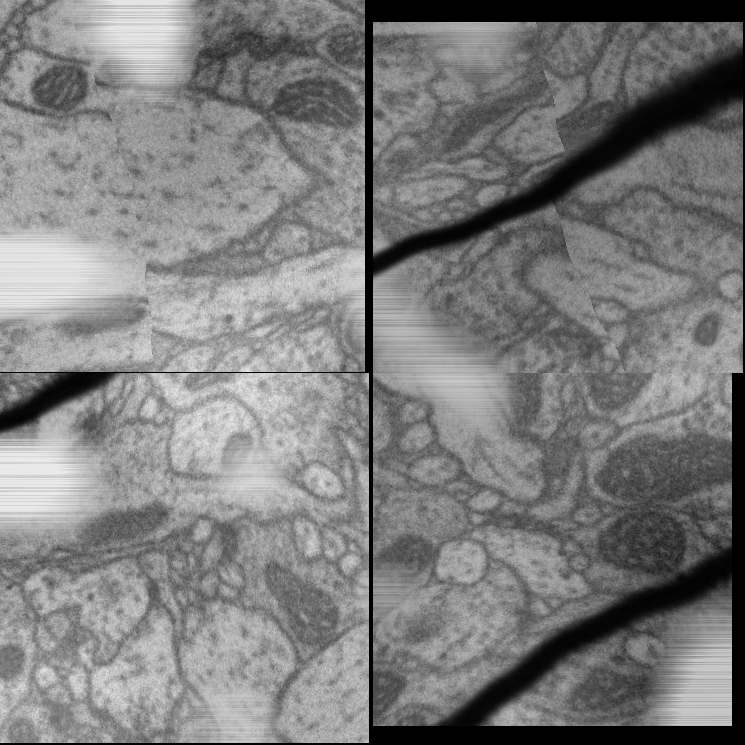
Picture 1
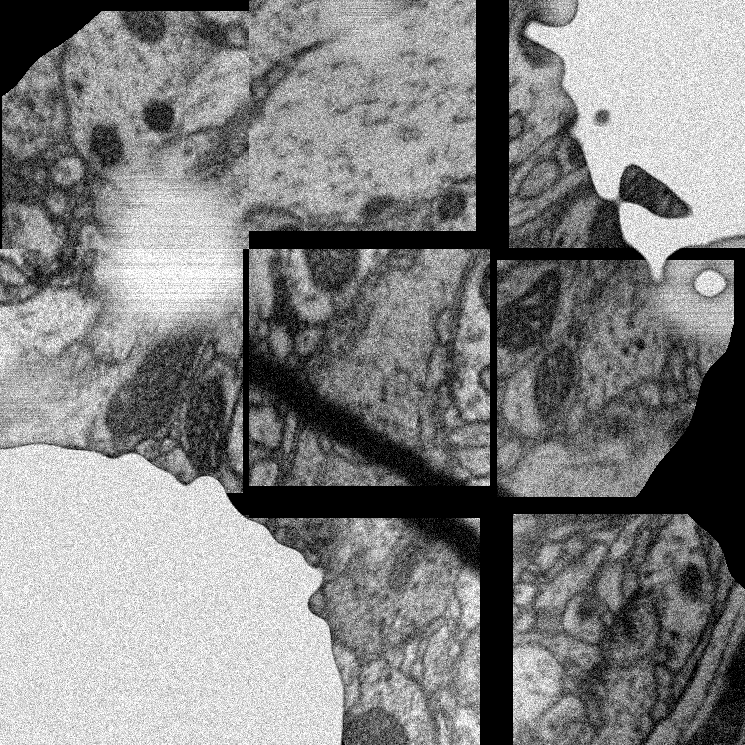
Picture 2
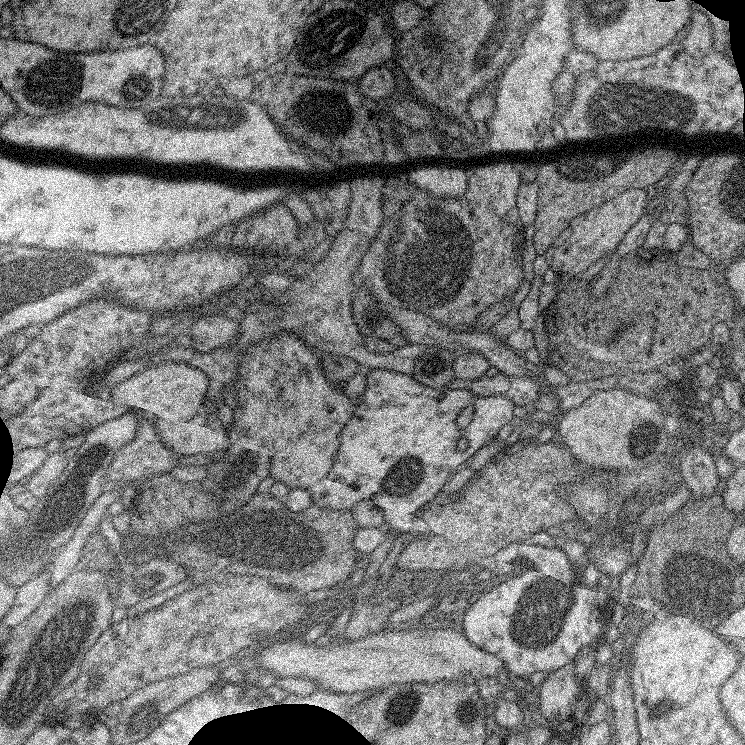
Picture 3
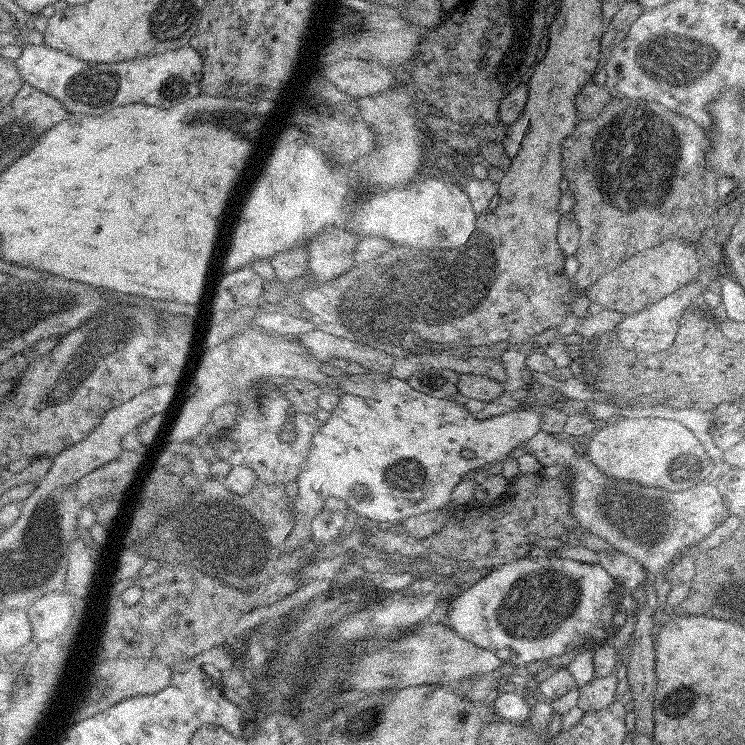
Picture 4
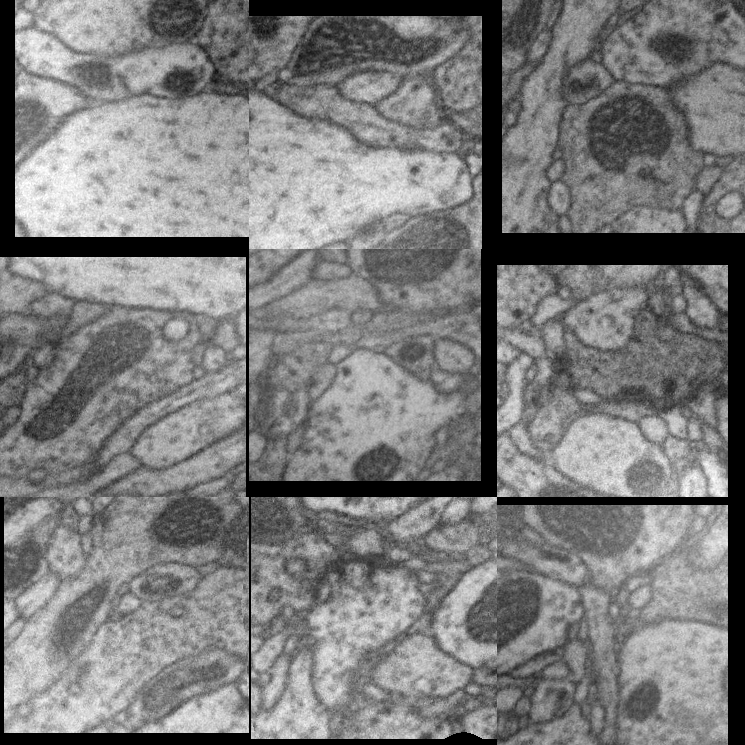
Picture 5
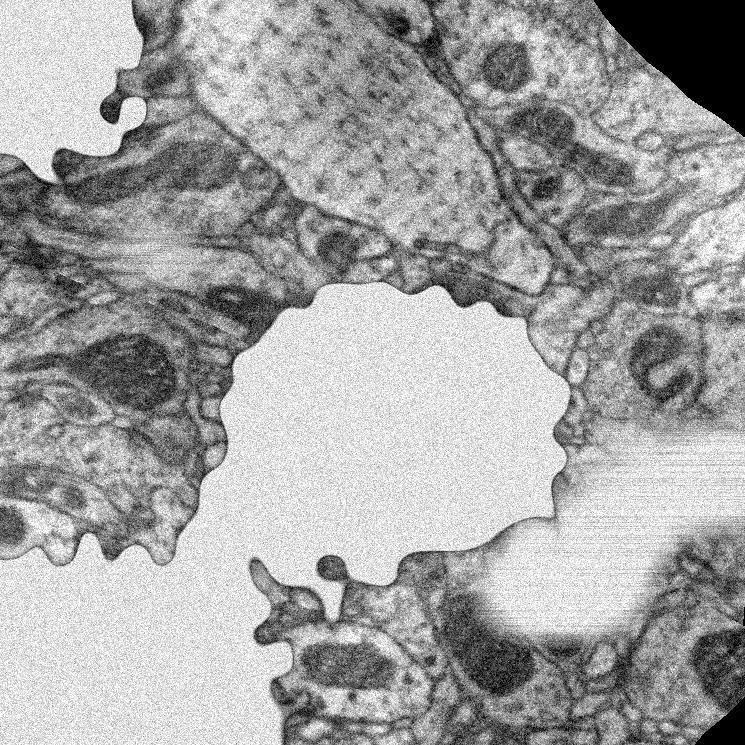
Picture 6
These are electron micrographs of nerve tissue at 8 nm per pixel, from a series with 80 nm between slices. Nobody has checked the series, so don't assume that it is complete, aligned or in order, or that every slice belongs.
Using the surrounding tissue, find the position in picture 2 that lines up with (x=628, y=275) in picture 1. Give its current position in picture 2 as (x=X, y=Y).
(x=32, y=330)

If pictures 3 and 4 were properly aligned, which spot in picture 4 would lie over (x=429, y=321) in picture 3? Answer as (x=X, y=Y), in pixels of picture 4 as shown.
(x=429, y=331)

